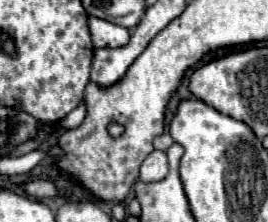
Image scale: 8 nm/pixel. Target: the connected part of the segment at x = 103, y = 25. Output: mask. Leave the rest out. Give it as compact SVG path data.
M89 17L89 31L93 45L99 47L123 47L129 41L129 29L115 25L111 21L99 19L99 17Z

